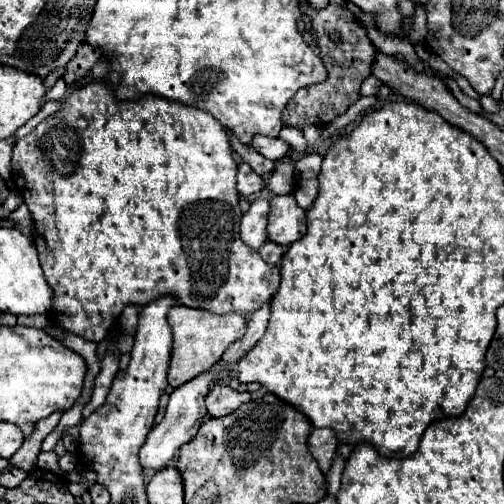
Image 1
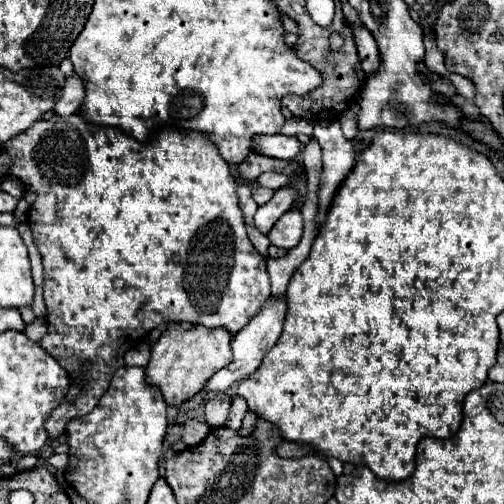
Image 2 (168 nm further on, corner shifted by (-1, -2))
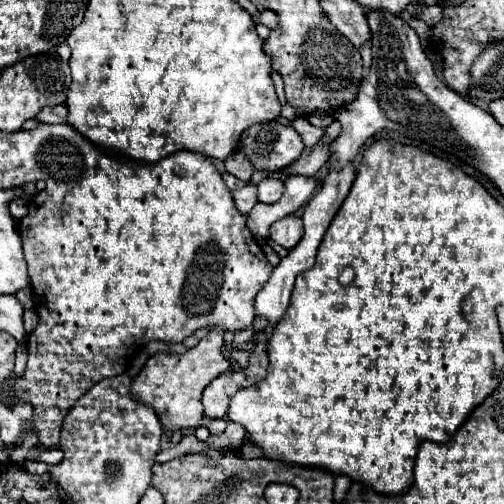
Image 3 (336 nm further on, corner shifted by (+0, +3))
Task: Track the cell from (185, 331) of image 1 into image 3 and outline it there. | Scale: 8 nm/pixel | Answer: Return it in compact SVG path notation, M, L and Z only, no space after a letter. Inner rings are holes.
M212 329L194 349L188 349L182 355L166 355L156 353L148 359L144 369L136 375L136 379L130 385L130 395L152 407L160 419L160 425L168 431L180 431L180 429L196 429L202 421L202 389L220 377L224 371L228 371L228 361L222 357L222 345L224 345L224 331Z

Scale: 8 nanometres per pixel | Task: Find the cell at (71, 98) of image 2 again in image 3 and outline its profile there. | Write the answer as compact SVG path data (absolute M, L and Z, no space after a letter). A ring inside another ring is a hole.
M56 105L56 107L44 107L44 111L40 111L40 115L36 117L38 123L44 125L56 125L56 123L64 123L66 121L66 113L68 109L64 105Z

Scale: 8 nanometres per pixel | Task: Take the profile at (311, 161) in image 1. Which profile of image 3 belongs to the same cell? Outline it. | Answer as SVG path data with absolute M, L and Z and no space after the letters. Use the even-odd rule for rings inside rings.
M246 185L244 189L238 189L232 193L234 205L240 213L248 215L248 211L256 205L256 185Z

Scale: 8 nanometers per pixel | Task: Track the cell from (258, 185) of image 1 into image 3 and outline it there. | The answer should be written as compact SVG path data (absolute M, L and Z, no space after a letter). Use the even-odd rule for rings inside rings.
M262 179L258 183L258 201L260 203L276 203L284 193L284 181L280 179Z

